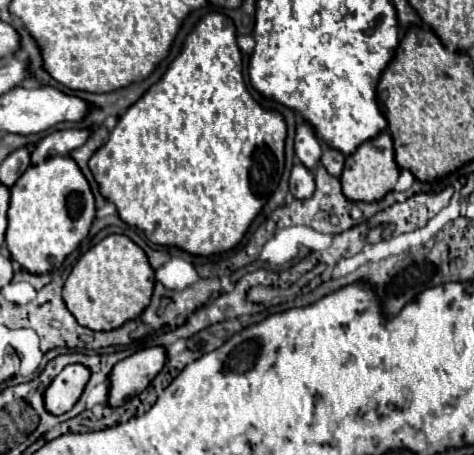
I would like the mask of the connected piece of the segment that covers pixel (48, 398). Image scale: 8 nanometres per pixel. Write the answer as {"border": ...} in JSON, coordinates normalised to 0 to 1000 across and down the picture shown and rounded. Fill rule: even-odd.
{"border":[[[171,800],[137,804],[95,853],[95,901],[120,910],[137,910],[154,897],[154,888],[167,879],[192,818],[188,809]]]}

